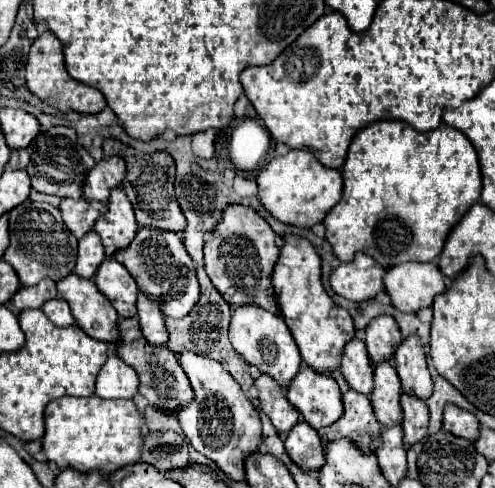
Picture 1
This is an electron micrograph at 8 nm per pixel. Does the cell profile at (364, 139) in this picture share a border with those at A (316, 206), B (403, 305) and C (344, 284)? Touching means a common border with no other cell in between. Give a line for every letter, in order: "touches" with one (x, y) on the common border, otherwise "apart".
A: touches (339, 198)
B: touches (410, 261)
C: touches (367, 255)

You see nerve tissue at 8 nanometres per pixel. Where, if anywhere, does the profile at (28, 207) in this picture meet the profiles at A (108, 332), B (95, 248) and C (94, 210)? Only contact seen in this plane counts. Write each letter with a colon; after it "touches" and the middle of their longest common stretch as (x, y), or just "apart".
A: touches (65, 277)
B: touches (76, 255)
C: touches (65, 225)

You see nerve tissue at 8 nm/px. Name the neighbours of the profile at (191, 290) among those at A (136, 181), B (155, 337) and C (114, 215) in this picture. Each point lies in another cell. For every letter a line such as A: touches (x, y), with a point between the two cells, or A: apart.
A: touches (160, 229)
B: touches (155, 301)
C: touches (127, 246)

